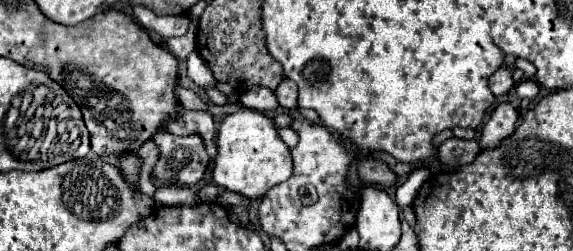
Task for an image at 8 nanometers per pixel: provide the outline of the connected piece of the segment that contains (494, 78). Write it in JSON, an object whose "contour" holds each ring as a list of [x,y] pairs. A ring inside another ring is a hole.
{"contour":[[[498,68],[492,76],[490,76],[490,90],[494,96],[502,96],[512,88],[514,80],[512,80],[512,72],[508,68]]]}

